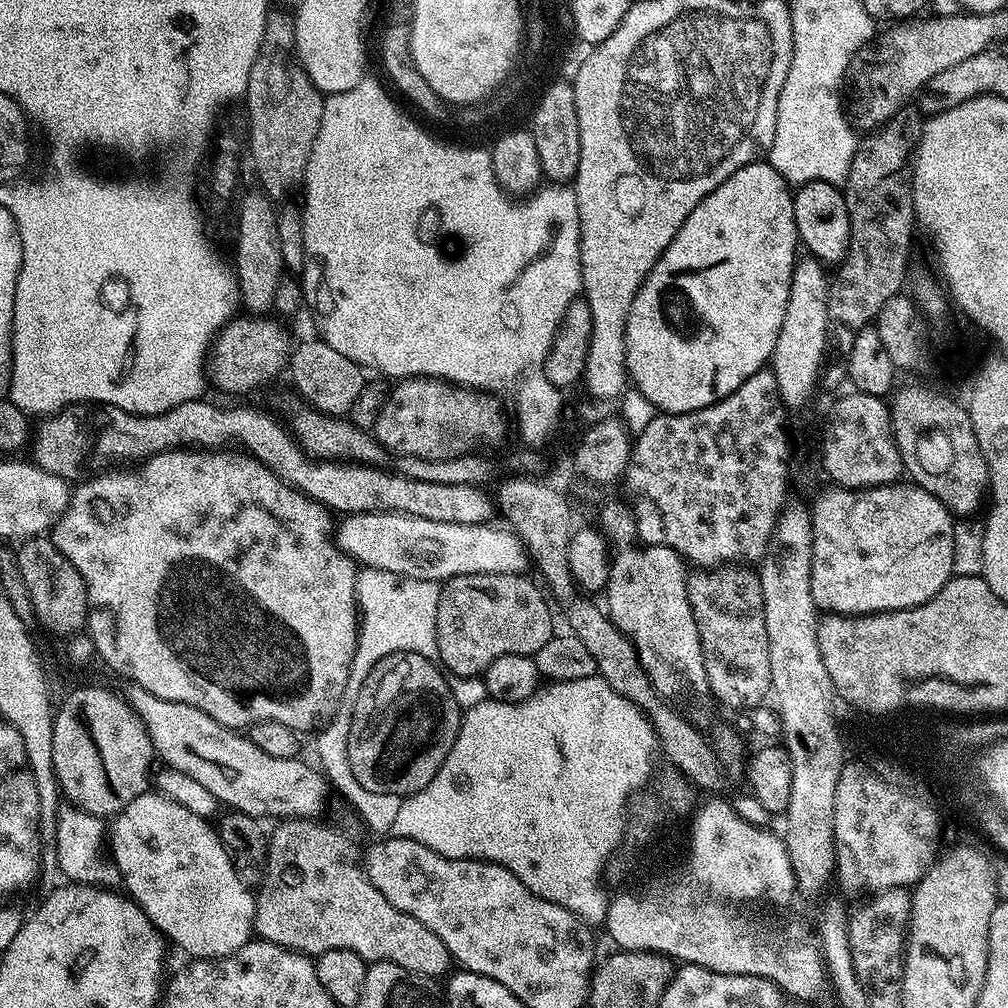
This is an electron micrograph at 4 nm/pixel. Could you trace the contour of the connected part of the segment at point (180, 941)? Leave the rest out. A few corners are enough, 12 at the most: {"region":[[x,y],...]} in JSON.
{"region":[[159,791],[110,824],[127,895],[188,958],[234,954],[256,897]]}

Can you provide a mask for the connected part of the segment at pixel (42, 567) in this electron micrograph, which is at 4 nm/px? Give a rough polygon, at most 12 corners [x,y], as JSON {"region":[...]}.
{"region":[[47,535],[14,553],[39,627],[83,633],[86,582]]}

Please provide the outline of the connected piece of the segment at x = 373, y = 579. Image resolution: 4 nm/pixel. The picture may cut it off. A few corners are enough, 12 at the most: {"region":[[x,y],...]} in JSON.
{"region":[[363,567],[354,686],[382,657],[437,661],[441,583]]}

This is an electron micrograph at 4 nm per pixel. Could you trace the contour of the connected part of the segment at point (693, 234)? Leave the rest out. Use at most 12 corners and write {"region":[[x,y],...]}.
{"region":[[771,162],[710,190],[624,322],[661,413],[771,361],[800,235]]}

